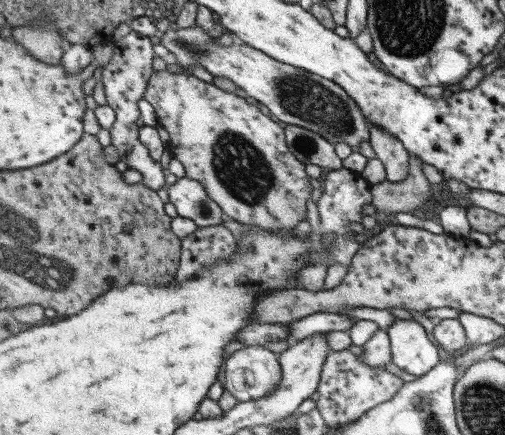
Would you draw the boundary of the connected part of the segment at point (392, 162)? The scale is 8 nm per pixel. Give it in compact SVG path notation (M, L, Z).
M371 125L371 145L375 148L377 158L385 165L387 180L405 181L409 177L410 153L405 149L403 141L385 129Z

